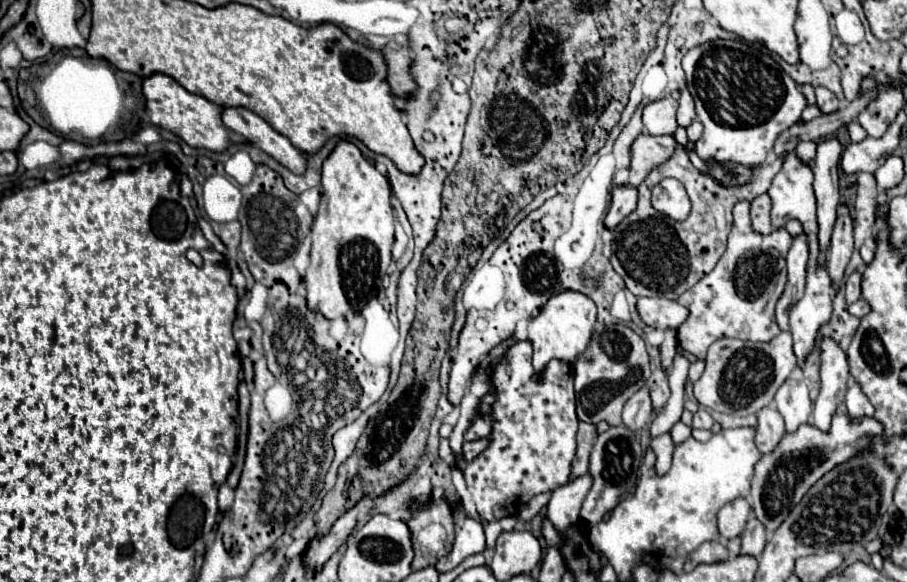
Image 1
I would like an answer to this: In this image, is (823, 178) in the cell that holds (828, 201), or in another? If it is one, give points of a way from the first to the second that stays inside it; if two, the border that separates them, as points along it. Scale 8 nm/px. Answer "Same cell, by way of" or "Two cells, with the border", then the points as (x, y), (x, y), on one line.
Same cell, by way of (828, 190)

